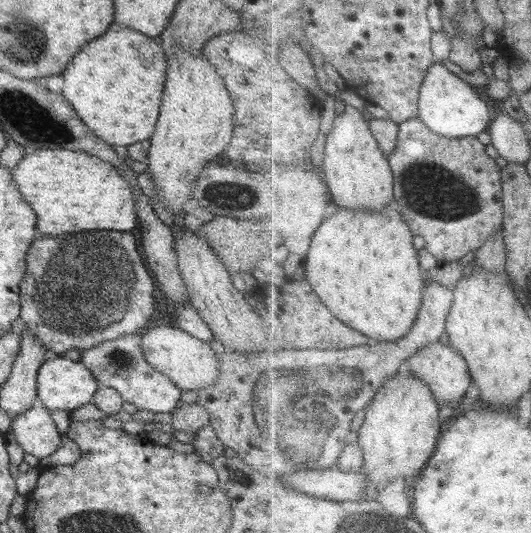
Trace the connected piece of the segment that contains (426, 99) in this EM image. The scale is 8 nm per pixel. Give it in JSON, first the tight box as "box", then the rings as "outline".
{"box":[418,62,494,137],"outline":[[[440,62],[430,67],[430,71],[426,75],[420,104],[421,112],[418,118],[424,120],[434,132],[446,137],[479,136],[488,131],[488,127],[491,127],[494,121],[490,103],[480,97],[480,93],[474,89],[474,86],[464,79],[460,79],[458,75],[454,75],[446,65],[442,65]]]}

